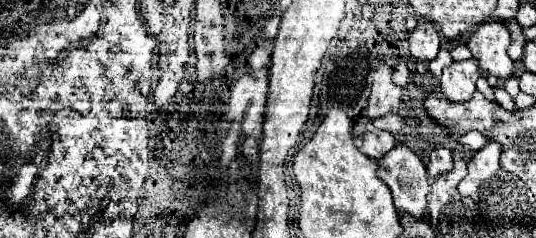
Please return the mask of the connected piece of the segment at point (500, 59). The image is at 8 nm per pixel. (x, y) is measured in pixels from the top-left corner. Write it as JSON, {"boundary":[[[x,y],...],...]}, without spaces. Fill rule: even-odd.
{"boundary":[[[483,22],[475,28],[469,38],[467,48],[473,58],[477,58],[479,68],[485,74],[493,74],[497,78],[509,78],[513,74],[513,60],[507,56],[507,48],[511,44],[509,30],[503,22]]]}

